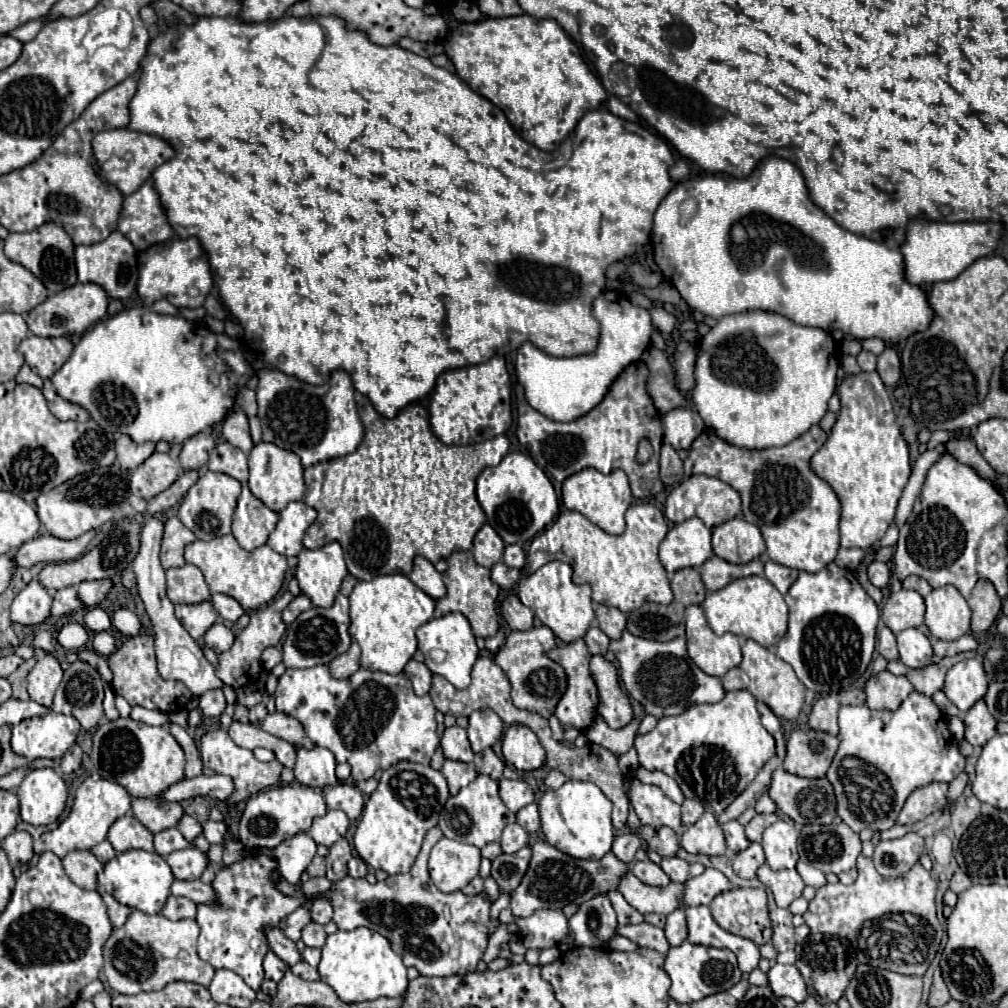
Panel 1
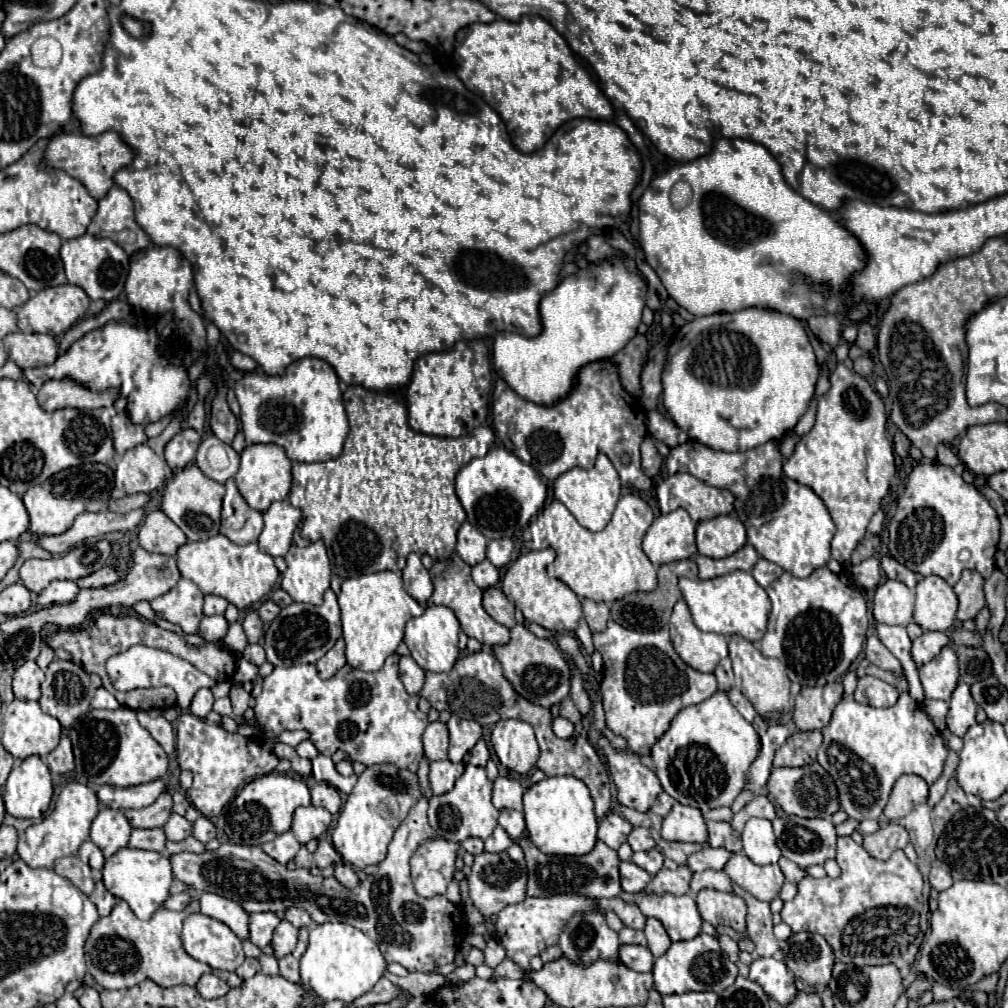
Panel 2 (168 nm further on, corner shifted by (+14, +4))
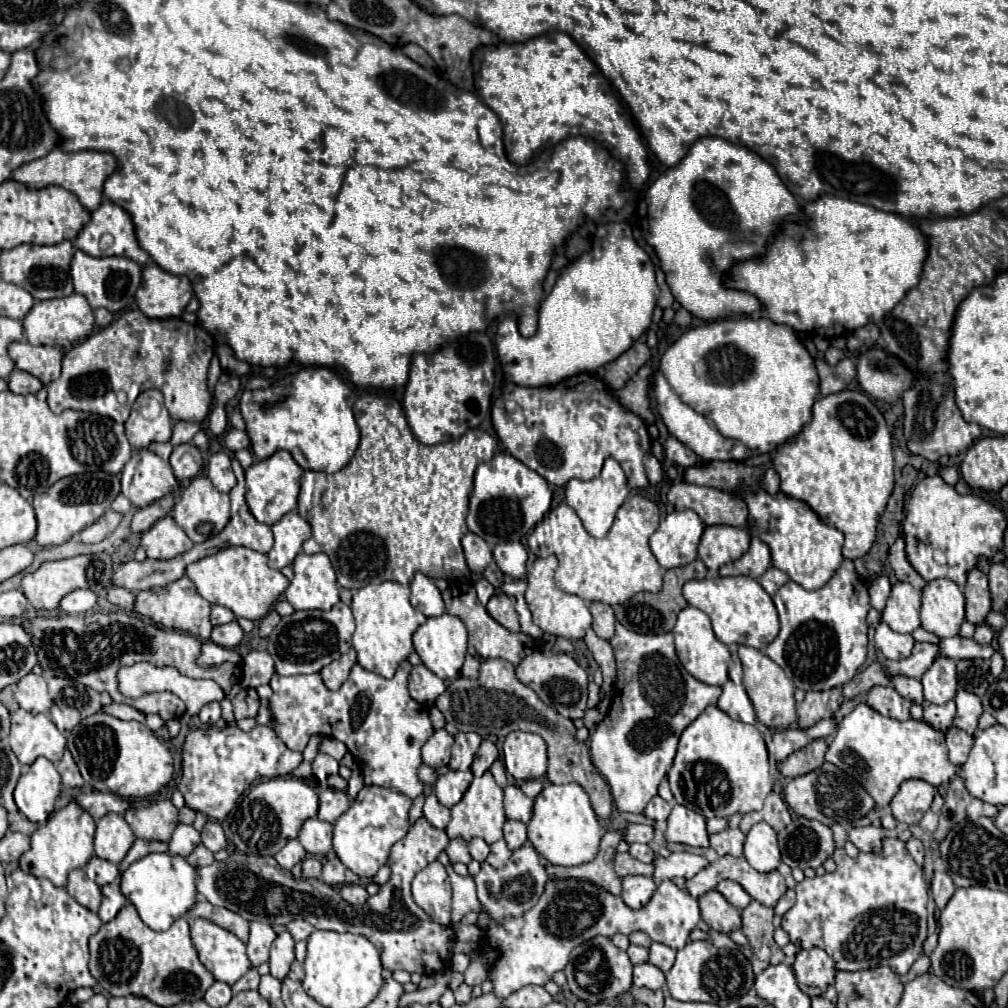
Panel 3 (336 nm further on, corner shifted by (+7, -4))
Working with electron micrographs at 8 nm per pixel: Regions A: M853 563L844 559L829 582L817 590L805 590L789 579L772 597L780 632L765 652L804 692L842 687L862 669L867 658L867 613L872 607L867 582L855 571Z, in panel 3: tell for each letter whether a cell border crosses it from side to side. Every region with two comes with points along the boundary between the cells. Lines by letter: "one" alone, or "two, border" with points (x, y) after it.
A: one

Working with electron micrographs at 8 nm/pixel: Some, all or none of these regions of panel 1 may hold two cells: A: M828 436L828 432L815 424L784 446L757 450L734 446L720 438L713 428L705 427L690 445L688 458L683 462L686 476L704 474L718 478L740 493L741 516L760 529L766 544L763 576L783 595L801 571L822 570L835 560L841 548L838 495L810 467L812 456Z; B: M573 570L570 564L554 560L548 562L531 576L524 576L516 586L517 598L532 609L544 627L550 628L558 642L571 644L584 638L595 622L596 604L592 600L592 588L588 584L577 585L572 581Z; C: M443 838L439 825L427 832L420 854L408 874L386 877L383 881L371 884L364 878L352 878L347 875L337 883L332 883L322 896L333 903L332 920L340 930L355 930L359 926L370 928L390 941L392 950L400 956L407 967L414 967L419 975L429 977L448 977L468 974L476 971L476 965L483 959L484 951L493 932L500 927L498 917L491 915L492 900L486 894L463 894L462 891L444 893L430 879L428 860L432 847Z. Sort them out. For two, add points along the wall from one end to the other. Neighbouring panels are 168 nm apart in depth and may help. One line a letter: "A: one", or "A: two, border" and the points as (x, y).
A: two, border (766, 558), (783, 565), (800, 571)
B: one
C: one

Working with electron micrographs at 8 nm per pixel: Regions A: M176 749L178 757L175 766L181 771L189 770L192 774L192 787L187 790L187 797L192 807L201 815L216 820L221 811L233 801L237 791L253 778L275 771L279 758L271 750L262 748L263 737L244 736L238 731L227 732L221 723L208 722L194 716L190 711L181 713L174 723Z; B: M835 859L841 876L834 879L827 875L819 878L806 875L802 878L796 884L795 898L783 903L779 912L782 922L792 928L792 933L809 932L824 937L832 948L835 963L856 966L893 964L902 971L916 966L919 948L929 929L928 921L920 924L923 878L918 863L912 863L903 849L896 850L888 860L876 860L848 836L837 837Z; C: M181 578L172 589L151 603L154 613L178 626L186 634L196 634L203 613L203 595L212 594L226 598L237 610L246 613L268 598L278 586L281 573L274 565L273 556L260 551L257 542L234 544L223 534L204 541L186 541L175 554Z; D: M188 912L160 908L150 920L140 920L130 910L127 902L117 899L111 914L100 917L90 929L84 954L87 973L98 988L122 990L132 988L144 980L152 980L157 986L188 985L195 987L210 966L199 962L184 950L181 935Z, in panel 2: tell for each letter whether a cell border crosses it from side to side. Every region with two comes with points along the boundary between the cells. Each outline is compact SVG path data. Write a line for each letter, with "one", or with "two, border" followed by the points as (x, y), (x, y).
A: one
B: one
C: two, border (181, 577), (189, 579), (203, 594)
D: one

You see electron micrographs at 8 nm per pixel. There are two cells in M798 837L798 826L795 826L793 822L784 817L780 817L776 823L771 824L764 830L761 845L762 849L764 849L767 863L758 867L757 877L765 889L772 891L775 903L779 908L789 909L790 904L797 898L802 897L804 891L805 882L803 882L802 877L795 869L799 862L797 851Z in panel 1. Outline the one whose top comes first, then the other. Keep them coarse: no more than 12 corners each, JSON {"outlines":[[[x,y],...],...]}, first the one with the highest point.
{"outlines":[[[784,817],[764,830],[772,870],[795,869],[798,826]],[[796,869],[772,870],[757,877],[779,908],[802,897],[805,882]]]}

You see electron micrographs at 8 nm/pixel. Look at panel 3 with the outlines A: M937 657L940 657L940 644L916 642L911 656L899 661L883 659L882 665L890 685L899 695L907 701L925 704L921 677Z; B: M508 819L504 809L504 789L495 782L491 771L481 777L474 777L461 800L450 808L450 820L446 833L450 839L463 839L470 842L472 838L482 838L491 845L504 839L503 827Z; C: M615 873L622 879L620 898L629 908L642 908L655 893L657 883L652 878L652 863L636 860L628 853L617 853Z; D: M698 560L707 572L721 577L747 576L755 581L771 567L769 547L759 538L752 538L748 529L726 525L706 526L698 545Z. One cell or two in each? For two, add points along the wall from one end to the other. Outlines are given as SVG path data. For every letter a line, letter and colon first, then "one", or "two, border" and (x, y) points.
A: two, border (889, 677), (893, 673), (902, 673), (905, 676), (915, 677), (920, 681)
B: one
C: two, border (651, 877), (629, 874), (621, 878)
D: two, border (752, 538), (747, 549), (737, 559), (725, 563), (717, 573)

